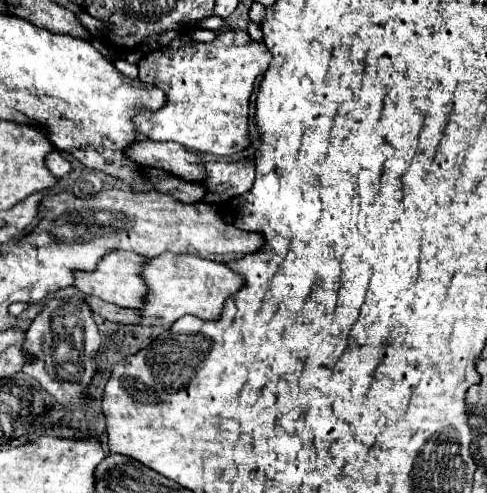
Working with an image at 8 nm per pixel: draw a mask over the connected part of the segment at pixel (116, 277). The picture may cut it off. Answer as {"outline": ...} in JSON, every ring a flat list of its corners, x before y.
{"outline":[[110,251,98,263,96,271,92,271,92,273,78,271,74,287,80,289,86,295,100,297,102,301,108,301,108,303,114,303,114,305,128,307,128,309,140,309,144,305,146,295,150,293,150,289,146,287,146,281,142,279,142,271,144,271,146,261,148,261,146,257,140,257,140,255,132,253,132,251]]}

